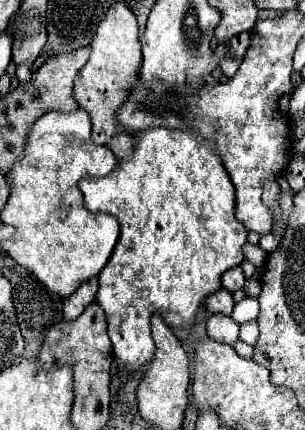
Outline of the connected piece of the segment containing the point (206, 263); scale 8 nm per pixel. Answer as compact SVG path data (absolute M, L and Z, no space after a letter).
M164 127L134 133L134 141L136 145L132 153L120 159L110 175L86 177L78 183L86 207L92 213L102 211L116 217L122 227L112 257L98 275L100 289L96 293L96 301L98 305L102 301L108 335L114 343L116 361L124 363L124 367L130 371L140 369L152 359L152 313L158 311L170 327L188 325L194 319L204 297L220 289L220 277L224 271L238 267L244 257L256 267L260 267L266 259L266 251L246 243L248 233L244 225L234 217L234 185L222 165L220 155L216 153L216 145L202 139L194 131L178 131Z

